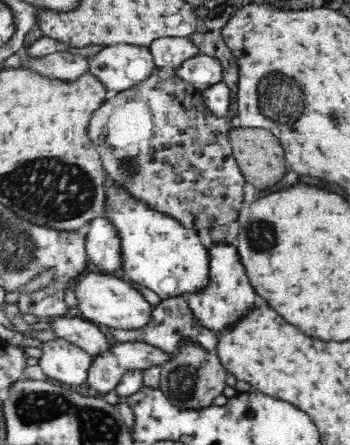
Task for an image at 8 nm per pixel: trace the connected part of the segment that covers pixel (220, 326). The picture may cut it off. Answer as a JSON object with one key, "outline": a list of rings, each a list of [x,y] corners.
{"outline":[[[217,244],[209,250],[210,268],[212,279],[209,289],[204,293],[188,296],[188,304],[191,312],[191,320],[197,328],[202,328],[207,332],[223,335],[233,332],[241,324],[240,318],[248,317],[250,310],[256,308],[256,292],[250,286],[244,266],[239,261],[237,250],[233,246]]]}

